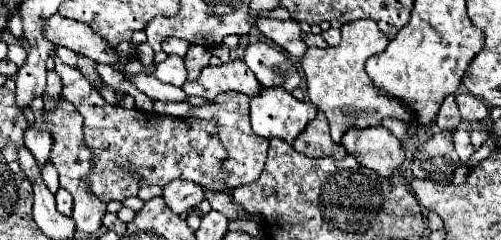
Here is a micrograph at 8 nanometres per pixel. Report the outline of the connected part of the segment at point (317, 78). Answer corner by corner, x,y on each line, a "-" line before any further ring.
355,20
341,26
341,42
339,46
331,48
307,48
307,52
301,56
299,64
305,74
307,84
307,98
311,104
315,104
329,122
331,138
335,142
341,140
347,128
367,128
367,126
379,126
383,118
391,116
397,120
403,120
407,124
413,122
413,114
399,102
383,96
371,82
371,78
365,74
363,66
369,56
383,52
390,40
383,36
383,32
375,26
373,20

